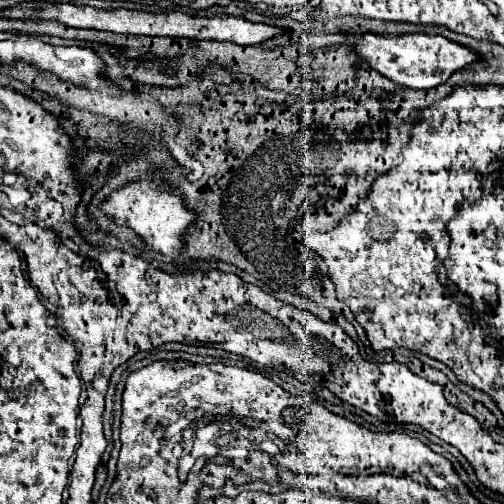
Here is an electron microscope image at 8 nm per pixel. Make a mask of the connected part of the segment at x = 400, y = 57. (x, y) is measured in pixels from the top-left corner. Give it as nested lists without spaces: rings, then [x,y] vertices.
[[[362,33],[362,35],[344,35],[346,41],[352,43],[352,49],[358,57],[362,57],[372,69],[380,71],[384,77],[392,79],[398,85],[410,89],[432,89],[446,83],[452,73],[484,61],[480,53],[454,43],[442,35],[426,35],[426,33],[406,33],[406,35],[380,35],[380,33]]]

